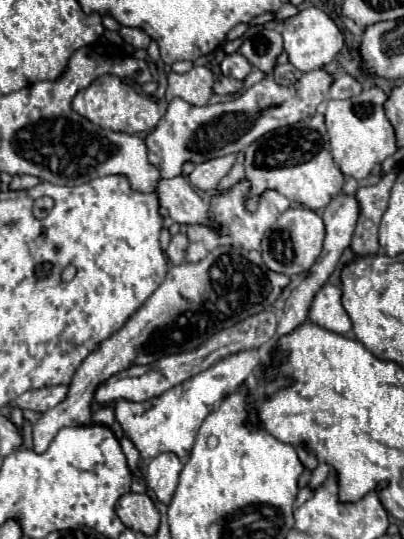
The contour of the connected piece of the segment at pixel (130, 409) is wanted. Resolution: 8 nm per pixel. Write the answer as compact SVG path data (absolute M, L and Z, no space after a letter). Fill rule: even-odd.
M245 349L233 355L223 357L209 369L189 377L187 381L175 385L173 389L165 391L159 397L153 397L143 403L133 401L117 401L115 405L115 417L123 425L125 435L135 443L135 447L141 453L141 459L157 457L159 453L175 453L183 463L187 463L195 435L203 423L203 419L215 409L215 405L229 393L233 393L257 367L259 367L259 351L257 349Z

